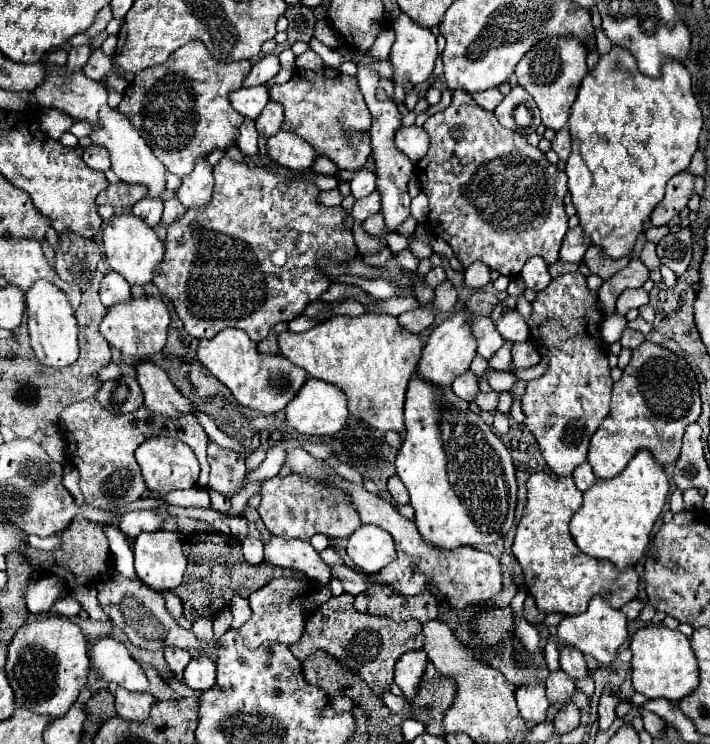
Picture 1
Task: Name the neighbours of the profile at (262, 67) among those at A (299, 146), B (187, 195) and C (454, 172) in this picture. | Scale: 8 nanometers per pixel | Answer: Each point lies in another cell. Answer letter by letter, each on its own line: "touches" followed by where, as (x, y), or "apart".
A: apart
B: apart
C: apart

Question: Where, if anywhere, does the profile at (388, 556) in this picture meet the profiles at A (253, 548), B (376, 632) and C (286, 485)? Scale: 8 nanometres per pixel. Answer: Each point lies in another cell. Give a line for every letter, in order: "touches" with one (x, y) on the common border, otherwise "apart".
A: apart
B: apart
C: touches (355, 530)

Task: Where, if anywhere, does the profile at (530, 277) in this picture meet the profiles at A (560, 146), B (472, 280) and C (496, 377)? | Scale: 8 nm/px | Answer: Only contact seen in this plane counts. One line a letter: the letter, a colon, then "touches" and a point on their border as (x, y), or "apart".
A: apart
B: apart
C: apart

